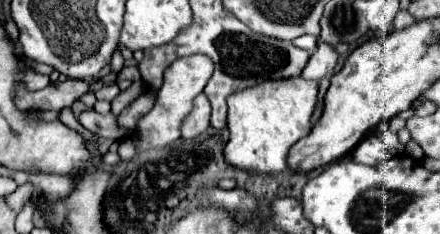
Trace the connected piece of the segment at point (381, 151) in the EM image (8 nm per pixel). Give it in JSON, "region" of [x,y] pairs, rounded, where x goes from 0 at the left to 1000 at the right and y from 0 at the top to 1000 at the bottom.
{"region":[[[841,573],[827,598],[818,598],[800,650],[805,692],[814,701],[832,701],[832,709],[850,709],[850,701],[868,701],[873,684],[882,684],[891,658],[882,650],[877,615],[868,607],[864,581]]]}

